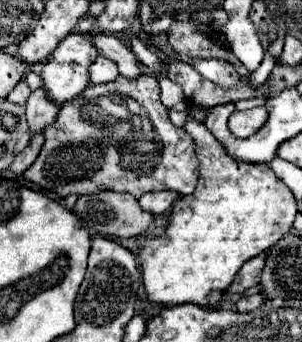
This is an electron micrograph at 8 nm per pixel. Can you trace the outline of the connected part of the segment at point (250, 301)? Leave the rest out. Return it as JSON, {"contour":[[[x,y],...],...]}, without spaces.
{"contour":[[[243,295],[243,297],[237,301],[237,311],[249,313],[249,311],[255,311],[261,303],[263,303],[263,297],[261,297],[261,295]]]}

